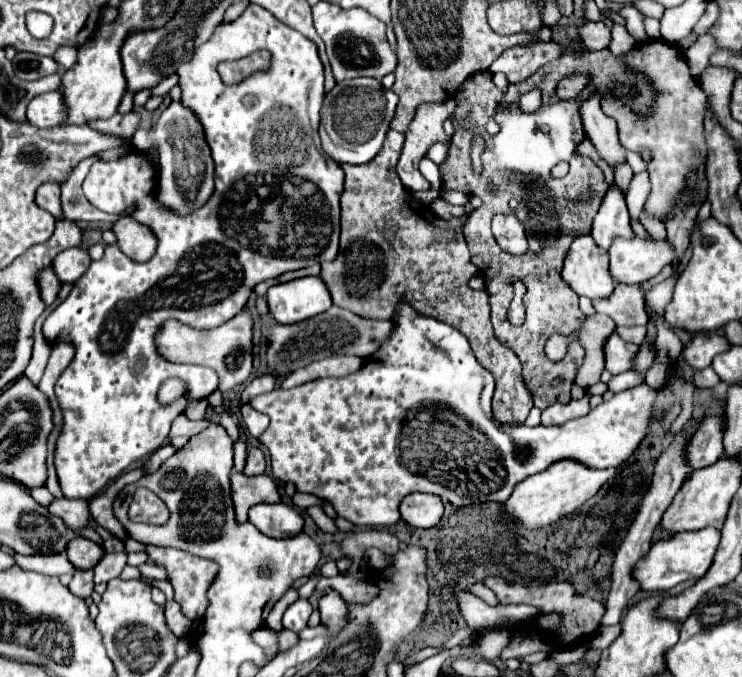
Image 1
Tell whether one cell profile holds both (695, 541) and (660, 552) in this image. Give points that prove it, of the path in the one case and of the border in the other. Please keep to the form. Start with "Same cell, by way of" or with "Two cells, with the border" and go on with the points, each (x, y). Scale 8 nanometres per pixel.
Same cell, by way of (680, 554)

